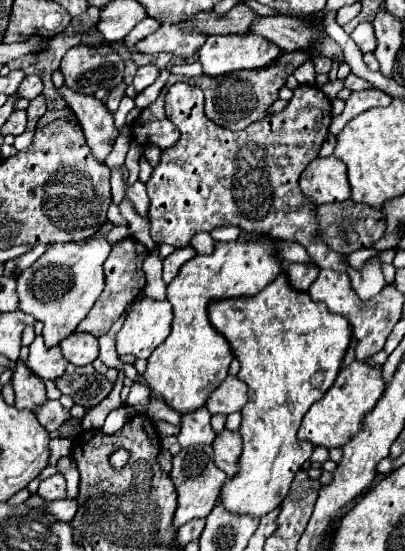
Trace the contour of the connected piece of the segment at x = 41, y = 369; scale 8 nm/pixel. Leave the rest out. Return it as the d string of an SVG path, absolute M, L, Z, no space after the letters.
M35 336L29 346L29 368L43 380L57 380L67 370L67 360L61 354L61 348L45 348L43 336Z

